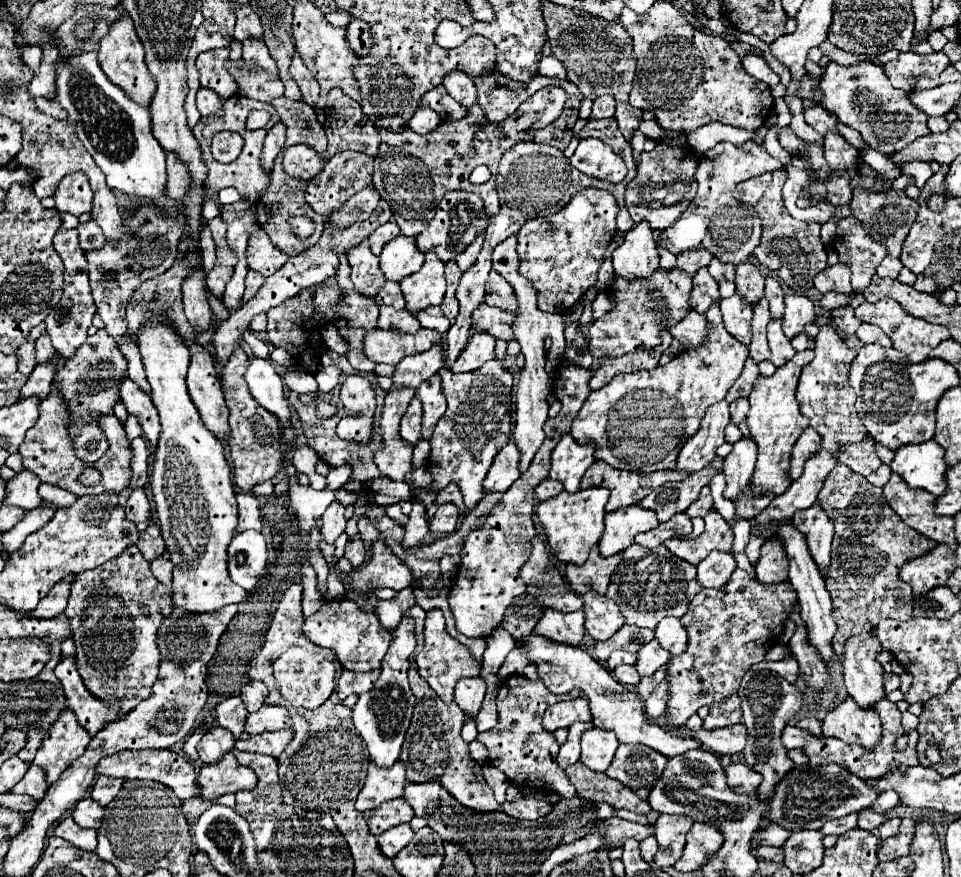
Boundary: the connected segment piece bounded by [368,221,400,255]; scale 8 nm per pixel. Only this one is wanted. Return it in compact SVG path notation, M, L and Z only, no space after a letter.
M388 221L388 223L380 225L380 227L368 237L370 247L372 247L372 253L374 253L374 255L380 255L382 249L384 249L384 245L386 245L390 239L398 237L398 235L400 235L400 227L398 227L396 221Z

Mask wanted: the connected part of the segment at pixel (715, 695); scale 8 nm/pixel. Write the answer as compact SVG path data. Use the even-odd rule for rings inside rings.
M736 569L726 585L702 589L680 619L688 631L688 647L668 661L668 707L664 713L664 727L680 731L686 719L702 705L712 705L714 701L722 701L736 693L740 679L750 665L760 663L766 651L780 641L784 621L788 619L794 601L796 595L788 581L764 585L750 579L742 569Z

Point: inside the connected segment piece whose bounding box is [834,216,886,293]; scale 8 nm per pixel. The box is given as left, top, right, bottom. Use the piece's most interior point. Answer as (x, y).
(856, 248)

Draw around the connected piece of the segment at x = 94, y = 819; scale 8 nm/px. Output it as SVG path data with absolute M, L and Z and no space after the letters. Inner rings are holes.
M82 799L72 809L72 819L82 827L98 829L100 821L102 821L102 813L104 813L104 809L98 803L94 803L94 799Z

